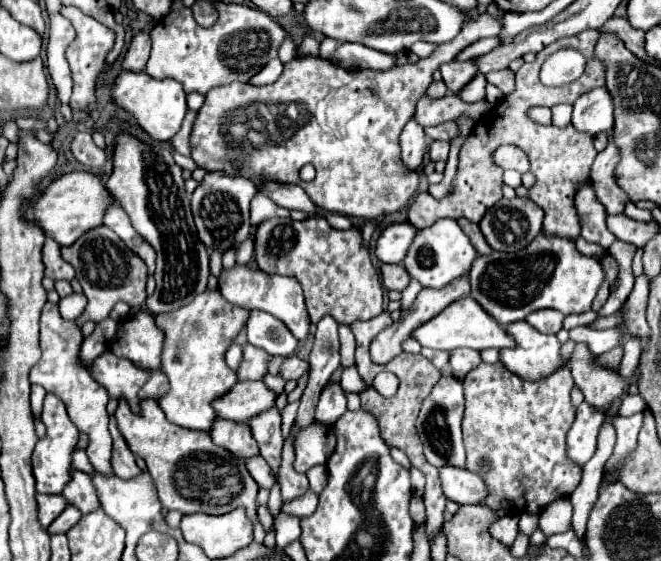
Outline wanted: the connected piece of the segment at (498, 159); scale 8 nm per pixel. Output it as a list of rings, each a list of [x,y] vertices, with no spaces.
[[[505,145],[505,147],[495,149],[493,151],[493,161],[501,169],[515,169],[519,173],[529,171],[529,159],[527,159],[527,155],[521,149],[513,147],[513,145]]]

